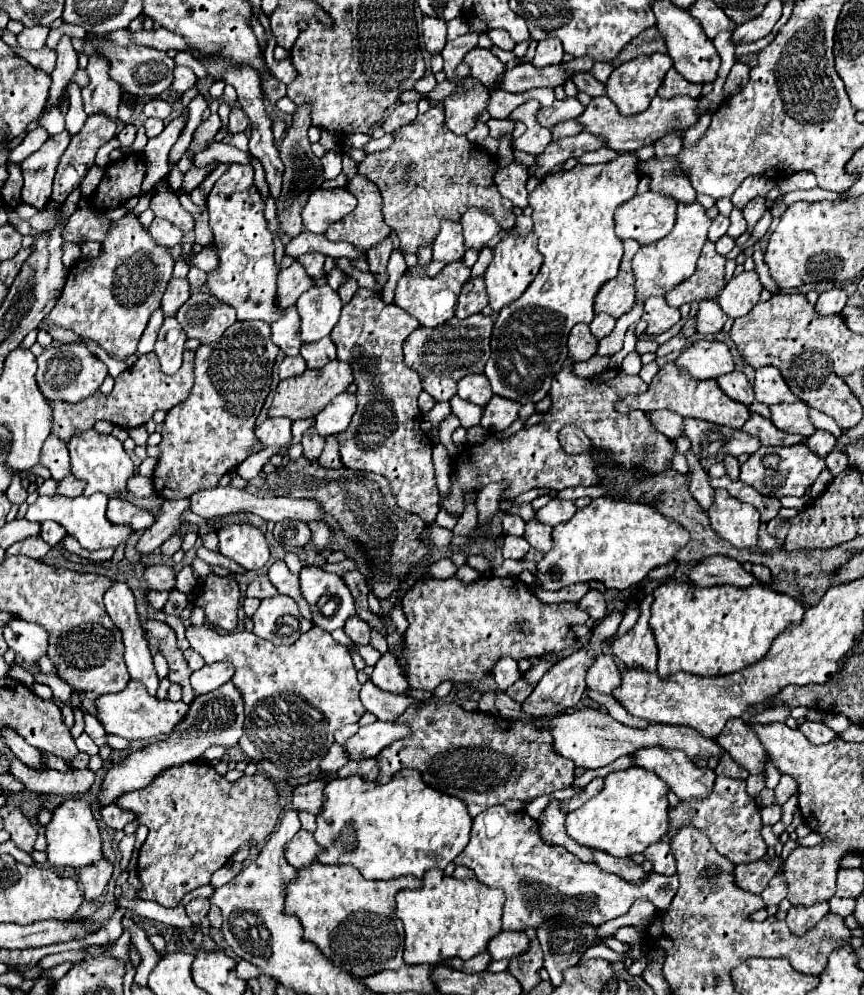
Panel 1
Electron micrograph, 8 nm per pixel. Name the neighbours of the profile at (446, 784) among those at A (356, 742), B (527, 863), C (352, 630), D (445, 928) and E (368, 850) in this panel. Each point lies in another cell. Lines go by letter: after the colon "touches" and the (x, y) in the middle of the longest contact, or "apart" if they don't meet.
A: touches (398, 739)
B: touches (487, 808)
C: apart
D: apart
E: touches (430, 786)

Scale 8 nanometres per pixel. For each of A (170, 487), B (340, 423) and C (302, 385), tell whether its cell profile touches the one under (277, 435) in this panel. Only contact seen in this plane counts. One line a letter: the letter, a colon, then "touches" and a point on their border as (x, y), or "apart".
A: touches (256, 438)
B: apart
C: touches (280, 417)

